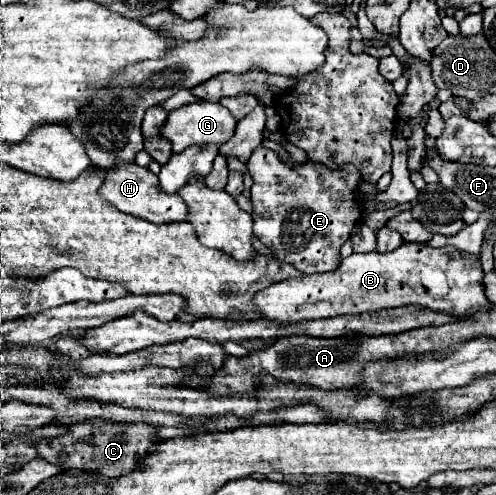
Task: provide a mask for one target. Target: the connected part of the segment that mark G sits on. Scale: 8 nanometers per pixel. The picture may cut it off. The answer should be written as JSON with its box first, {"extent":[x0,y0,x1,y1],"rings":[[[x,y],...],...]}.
{"extent":[162,102,238,152],"rings":[[[194,102],[194,104],[186,104],[186,106],[168,114],[162,136],[172,142],[174,152],[182,152],[188,146],[216,146],[216,148],[222,148],[234,136],[236,124],[238,124],[238,120],[222,104]]]}

